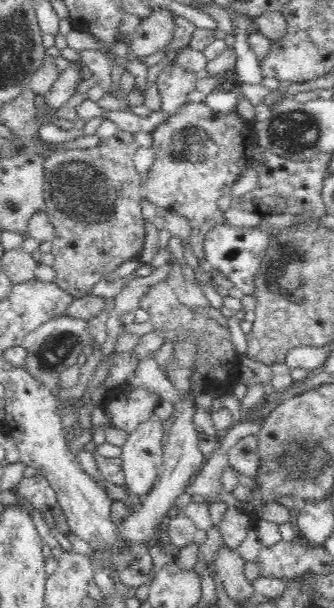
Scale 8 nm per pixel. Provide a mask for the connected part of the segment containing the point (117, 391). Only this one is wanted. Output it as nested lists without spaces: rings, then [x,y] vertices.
[[[136,372],[131,373],[122,384],[102,396],[101,409],[110,417],[110,425],[128,434],[134,433],[138,425],[154,419],[154,411],[162,401],[158,390],[138,384],[136,377]]]

